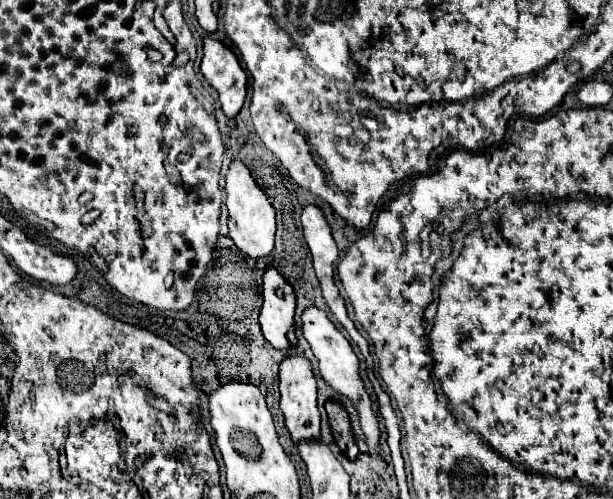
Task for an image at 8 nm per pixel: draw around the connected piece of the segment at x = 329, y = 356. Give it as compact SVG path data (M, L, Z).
M310 305L304 309L302 313L302 335L306 337L306 341L310 343L314 355L318 357L318 363L320 363L320 375L322 379L334 387L340 395L348 397L358 413L360 413L360 425L362 425L362 431L366 435L366 441L368 441L368 447L372 451L378 449L378 439L380 439L380 429L378 429L378 421L376 421L376 413L372 411L372 401L368 397L368 393L364 391L364 383L360 379L360 373L358 373L358 357L356 353L352 351L352 345L348 343L348 339L338 331L338 327L328 319L328 315L324 311L320 311L318 307Z

